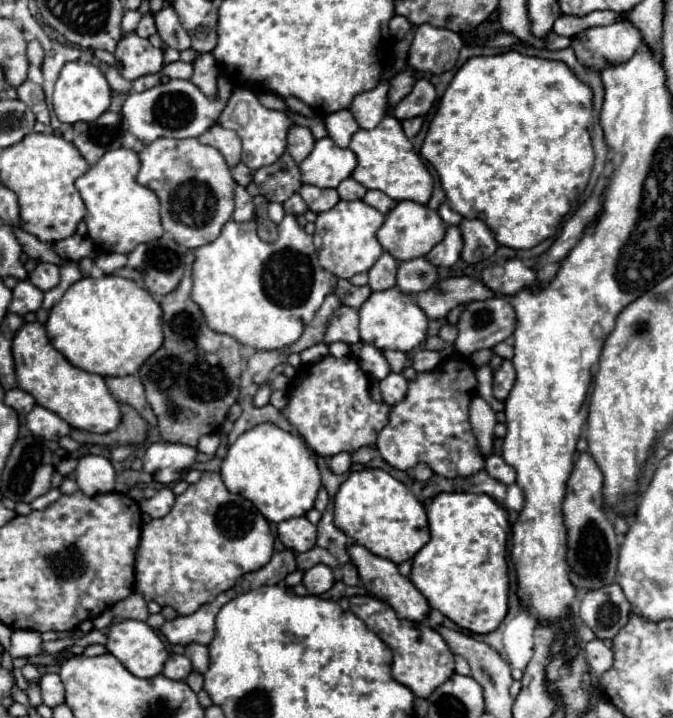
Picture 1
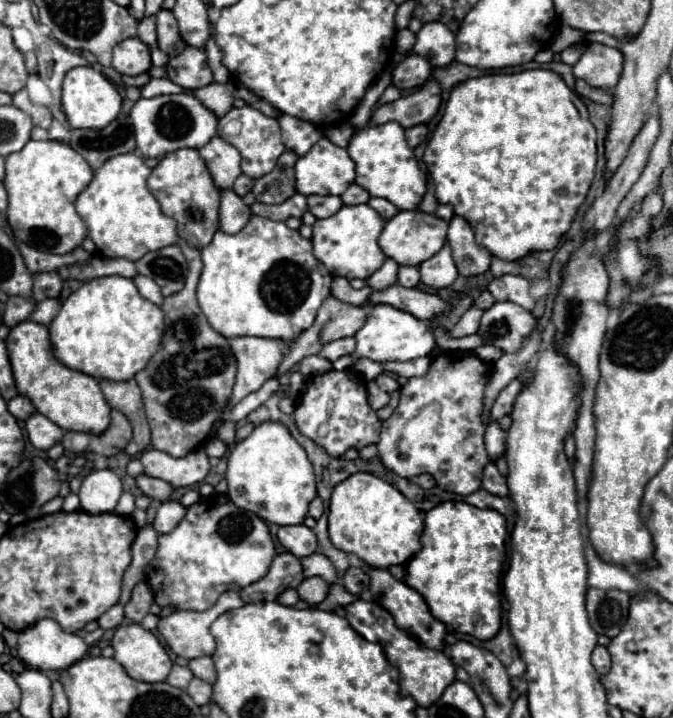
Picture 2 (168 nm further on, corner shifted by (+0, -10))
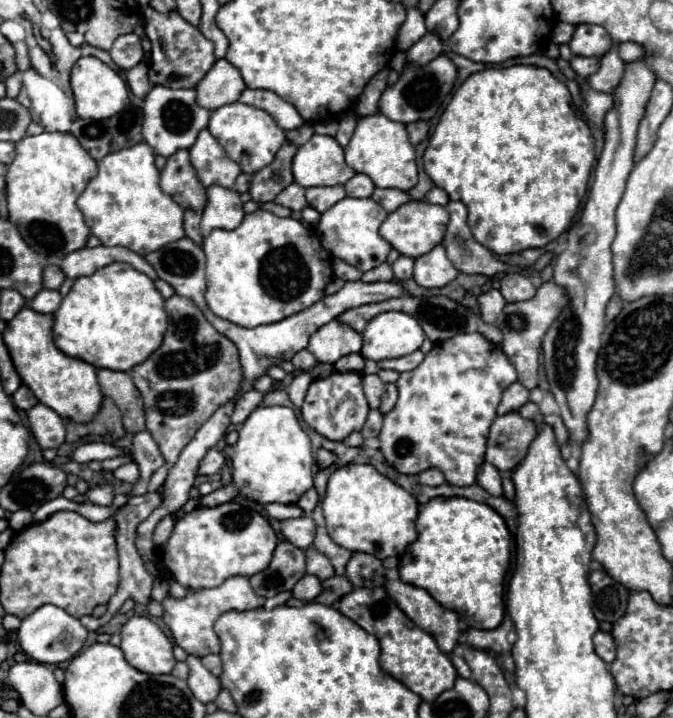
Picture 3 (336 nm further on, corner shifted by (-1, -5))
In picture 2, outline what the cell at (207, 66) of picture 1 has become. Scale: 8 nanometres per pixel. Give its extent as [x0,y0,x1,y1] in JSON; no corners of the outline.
[165,45,213,89]

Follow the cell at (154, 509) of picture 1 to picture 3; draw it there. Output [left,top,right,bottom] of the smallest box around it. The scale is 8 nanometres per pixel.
[154,512,178,546]

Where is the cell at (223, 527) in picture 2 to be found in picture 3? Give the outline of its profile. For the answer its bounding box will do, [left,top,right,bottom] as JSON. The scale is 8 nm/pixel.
[160,502,278,590]

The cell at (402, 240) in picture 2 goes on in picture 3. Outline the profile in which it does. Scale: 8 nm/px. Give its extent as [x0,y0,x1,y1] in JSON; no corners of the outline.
[380,200,448,258]

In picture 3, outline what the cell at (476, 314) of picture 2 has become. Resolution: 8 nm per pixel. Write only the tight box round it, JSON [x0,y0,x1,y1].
[478,290,506,324]

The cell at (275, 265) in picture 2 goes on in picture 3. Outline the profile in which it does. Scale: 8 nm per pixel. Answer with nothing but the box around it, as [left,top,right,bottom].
[202,210,332,328]

